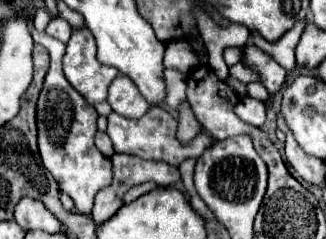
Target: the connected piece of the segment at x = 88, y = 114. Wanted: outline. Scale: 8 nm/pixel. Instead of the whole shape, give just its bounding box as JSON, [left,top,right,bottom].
[28,17,112,215]

